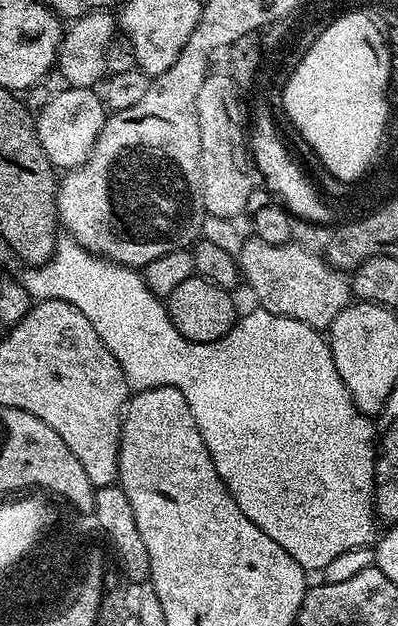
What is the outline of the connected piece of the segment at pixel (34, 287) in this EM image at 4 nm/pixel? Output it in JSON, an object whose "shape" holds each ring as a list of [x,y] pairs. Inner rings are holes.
{"shape":[[[64,236],[56,243],[56,252],[52,255],[51,260],[41,266],[34,266],[23,271],[22,281],[24,287],[28,289],[33,299],[43,300],[46,298],[57,298],[66,300],[94,324],[94,332],[102,336],[106,348],[118,360],[118,364],[124,369],[124,377],[136,390],[149,390],[159,386],[169,386],[178,388],[182,396],[190,404],[190,412],[202,432],[202,440],[210,452],[210,460],[214,460],[214,468],[218,468],[218,476],[226,484],[230,496],[234,496],[234,504],[274,540],[294,560],[305,572],[320,570],[323,566],[331,564],[335,558],[340,558],[343,554],[348,554],[351,550],[360,550],[363,546],[371,547],[374,539],[377,537],[378,519],[376,517],[376,506],[374,505],[374,464],[376,463],[376,444],[378,441],[378,430],[374,425],[373,419],[364,414],[355,404],[352,403],[350,392],[346,384],[342,384],[342,376],[338,376],[338,368],[334,368],[332,359],[332,349],[328,346],[327,337],[321,331],[314,329],[310,324],[302,324],[302,320],[290,320],[286,316],[271,314],[259,308],[253,308],[248,315],[237,317],[230,332],[213,342],[191,342],[174,328],[174,324],[168,315],[167,305],[150,288],[144,283],[144,275],[139,269],[131,266],[122,266],[118,262],[109,262],[107,258],[97,258],[96,255],[90,254],[86,248],[82,248],[74,239]]]}

